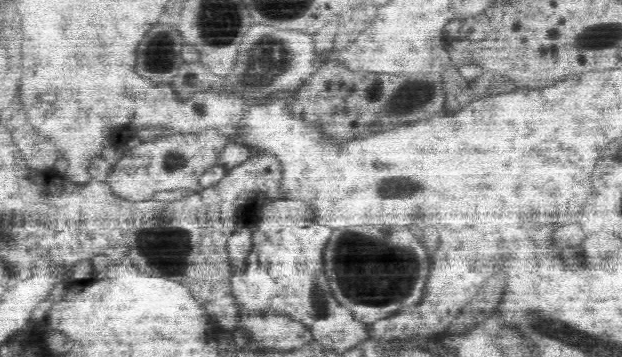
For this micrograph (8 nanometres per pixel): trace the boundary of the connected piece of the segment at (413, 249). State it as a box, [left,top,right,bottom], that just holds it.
[324,225,431,325]

